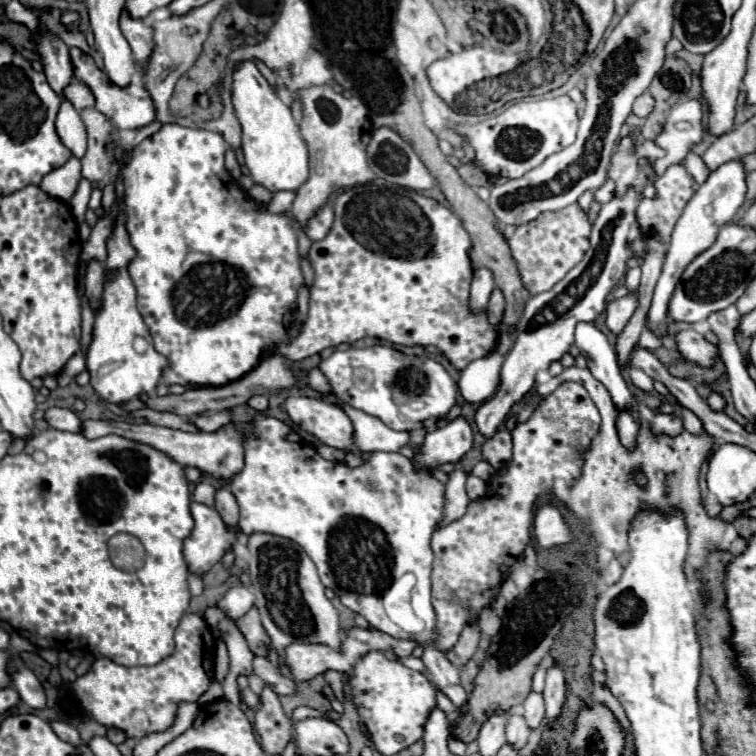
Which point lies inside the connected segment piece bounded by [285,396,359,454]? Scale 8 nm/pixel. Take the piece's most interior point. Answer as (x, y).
(329, 423)

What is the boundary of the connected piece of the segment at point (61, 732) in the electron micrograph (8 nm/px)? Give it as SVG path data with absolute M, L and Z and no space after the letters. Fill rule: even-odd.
M51 722L51 728L53 728L53 732L61 738L61 740L65 740L65 742L69 742L71 746L81 746L83 742L81 742L81 738L79 738L79 732L73 728L73 726L69 726L69 724L65 724L65 722Z

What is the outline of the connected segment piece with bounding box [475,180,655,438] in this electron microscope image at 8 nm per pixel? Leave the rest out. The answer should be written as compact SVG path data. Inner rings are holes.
M647 180L641 192L637 192L635 188L629 188L623 196L613 196L611 202L603 204L597 220L593 222L591 248L585 252L583 260L575 268L571 268L567 276L561 282L557 282L549 292L531 296L527 300L525 312L517 324L515 344L511 352L505 356L503 368L501 368L501 386L497 394L487 402L483 402L483 406L479 406L475 412L475 422L483 436L489 438L497 432L509 408L529 394L529 390L535 384L537 372L549 370L551 362L561 360L563 354L569 352L569 348L575 344L575 338L573 338L575 326L579 322L593 324L605 312L609 292L625 276L627 260L635 256L631 250L631 244L643 236L635 216L635 210L641 198L655 198L653 180ZM563 300L569 300L569 304L565 304Z

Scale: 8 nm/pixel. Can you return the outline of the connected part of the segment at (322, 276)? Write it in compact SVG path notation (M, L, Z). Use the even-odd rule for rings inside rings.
M367 184L339 194L333 230L325 240L313 242L309 248L315 282L311 288L307 320L301 334L291 342L279 344L277 352L297 362L319 354L325 348L345 342L353 344L365 336L373 336L399 346L437 346L457 370L463 370L471 360L489 354L497 340L497 332L487 322L485 312L479 316L469 312L469 248L471 240L461 220L449 208L413 190ZM363 220L369 222L367 228L361 226Z

